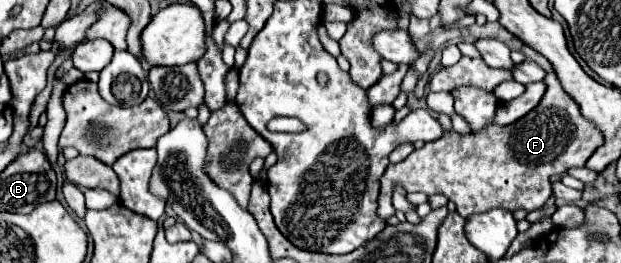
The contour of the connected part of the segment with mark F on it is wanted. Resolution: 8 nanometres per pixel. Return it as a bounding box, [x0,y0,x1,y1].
[379,73,603,219]

